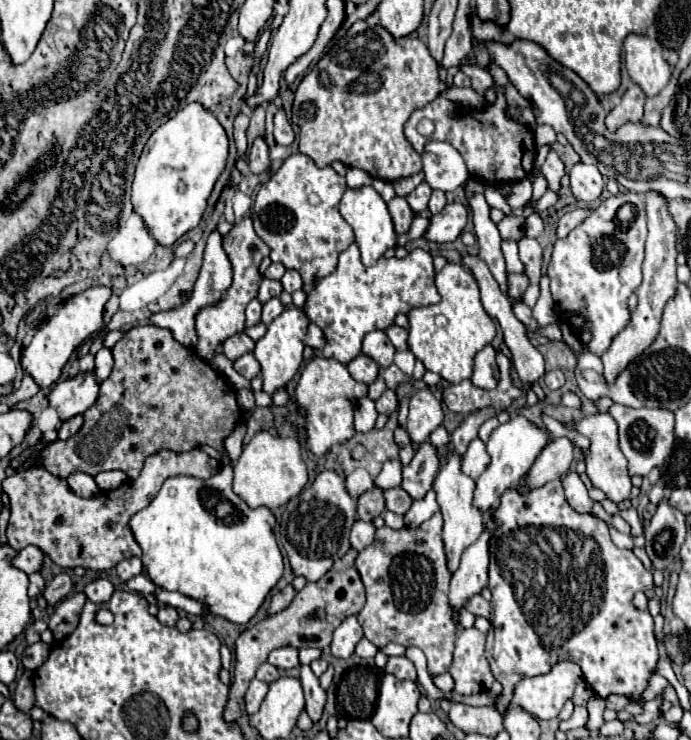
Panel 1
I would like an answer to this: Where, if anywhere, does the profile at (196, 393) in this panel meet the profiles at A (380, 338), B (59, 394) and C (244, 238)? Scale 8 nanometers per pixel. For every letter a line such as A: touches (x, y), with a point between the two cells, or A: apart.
A: apart
B: touches (95, 399)
C: touches (200, 356)

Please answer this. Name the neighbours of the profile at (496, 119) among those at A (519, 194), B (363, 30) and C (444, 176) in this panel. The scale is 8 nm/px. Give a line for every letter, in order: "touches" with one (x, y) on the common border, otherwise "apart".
A: touches (521, 178)
B: touches (407, 121)
C: touches (457, 150)

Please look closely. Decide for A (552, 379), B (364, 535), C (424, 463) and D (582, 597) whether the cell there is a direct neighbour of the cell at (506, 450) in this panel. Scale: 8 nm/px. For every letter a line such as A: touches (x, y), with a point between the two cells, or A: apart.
A: apart
B: apart
C: apart
D: touches (502, 494)

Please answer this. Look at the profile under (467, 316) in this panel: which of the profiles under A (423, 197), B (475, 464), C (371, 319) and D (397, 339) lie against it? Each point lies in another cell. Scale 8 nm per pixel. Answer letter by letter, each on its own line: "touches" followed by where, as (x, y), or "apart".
A: apart
B: apart
C: touches (436, 293)
D: touches (407, 339)

